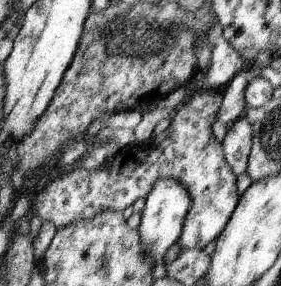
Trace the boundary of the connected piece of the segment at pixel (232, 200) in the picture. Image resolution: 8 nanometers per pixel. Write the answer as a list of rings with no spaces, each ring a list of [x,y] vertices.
[[[201,89],[186,98],[179,110],[172,114],[169,134],[158,145],[153,142],[129,144],[124,152],[117,152],[113,160],[98,169],[74,168],[57,178],[36,198],[36,214],[42,220],[54,222],[57,230],[77,221],[88,221],[102,211],[121,211],[137,199],[145,199],[155,189],[157,180],[179,179],[191,195],[192,208],[184,222],[178,244],[181,248],[204,249],[227,228],[240,202],[235,172],[224,157],[223,143],[211,132],[211,124],[218,120],[223,93],[220,90]]]

